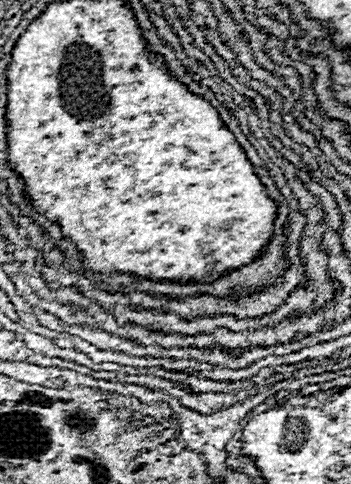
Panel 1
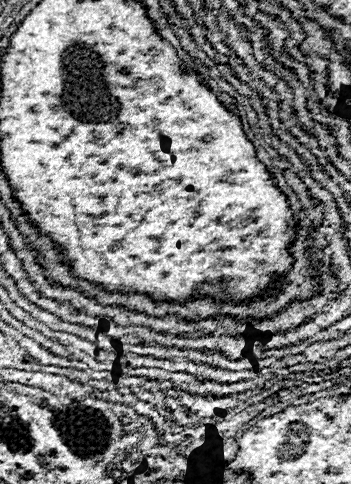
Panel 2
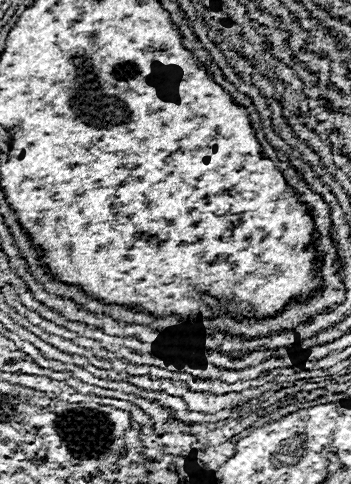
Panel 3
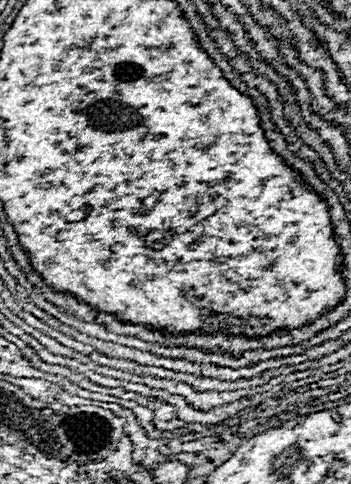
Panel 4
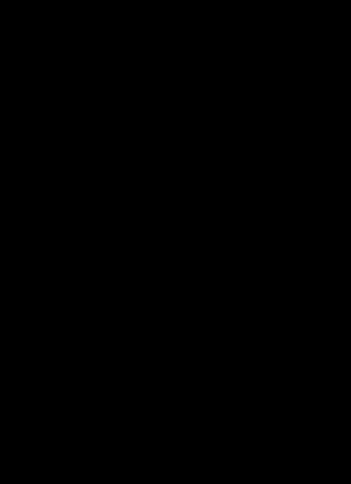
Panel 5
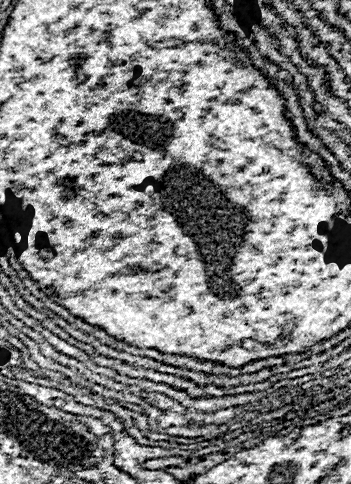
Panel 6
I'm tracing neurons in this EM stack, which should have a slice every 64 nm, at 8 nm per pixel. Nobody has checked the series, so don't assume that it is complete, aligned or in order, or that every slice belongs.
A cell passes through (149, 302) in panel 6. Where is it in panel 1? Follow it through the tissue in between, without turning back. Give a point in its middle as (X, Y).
(139, 173)

